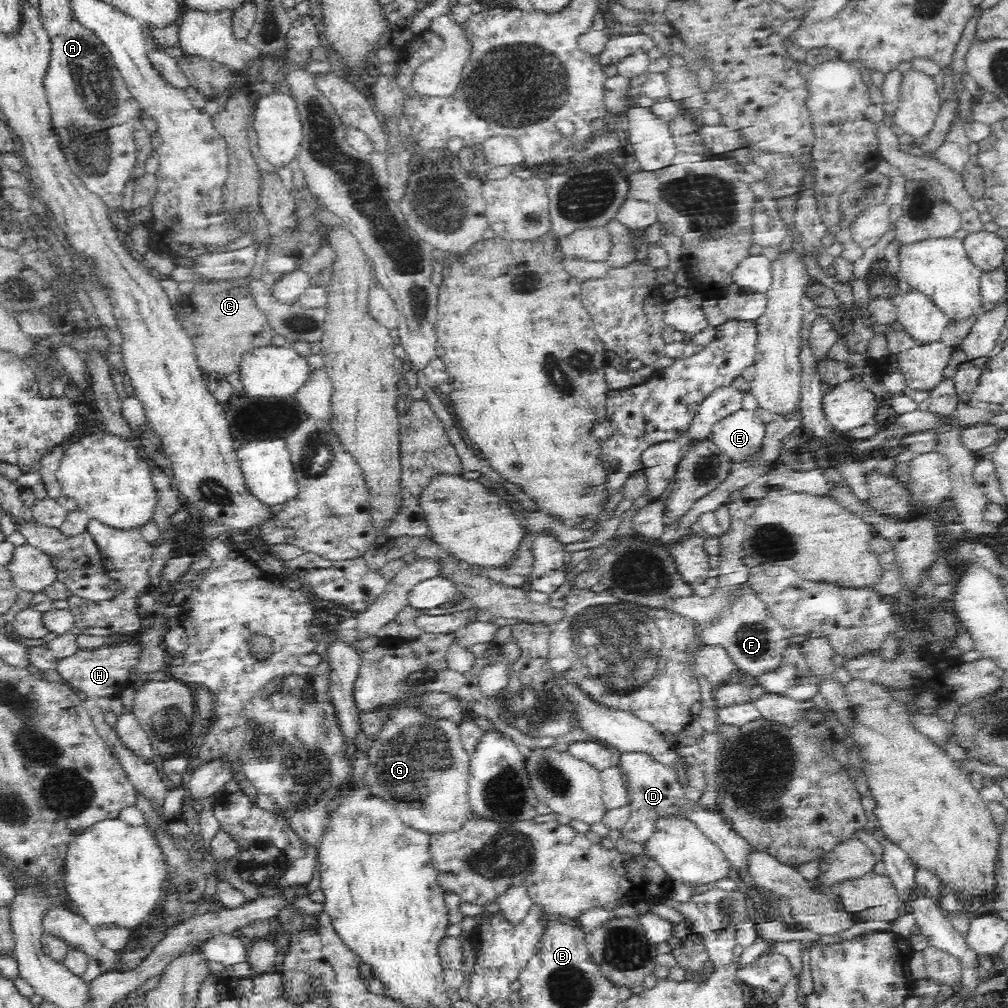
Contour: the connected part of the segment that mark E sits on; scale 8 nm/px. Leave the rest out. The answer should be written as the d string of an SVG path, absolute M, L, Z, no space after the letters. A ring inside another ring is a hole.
M746 409L717 423L710 439L733 464L740 464L762 452L766 425Z

